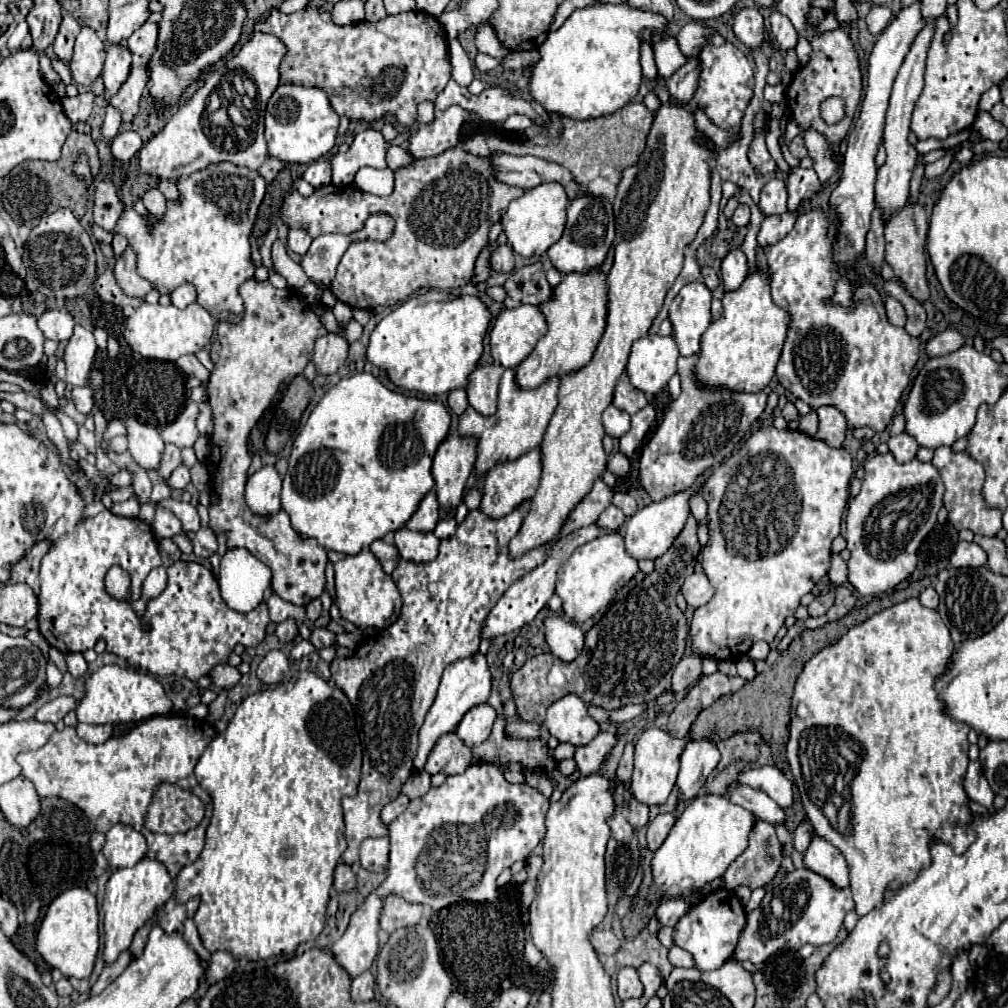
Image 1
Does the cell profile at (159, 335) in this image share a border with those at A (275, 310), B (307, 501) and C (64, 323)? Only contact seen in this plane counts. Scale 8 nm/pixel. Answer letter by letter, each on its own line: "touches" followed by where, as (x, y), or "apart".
A: touches (214, 328)
B: apart
C: apart

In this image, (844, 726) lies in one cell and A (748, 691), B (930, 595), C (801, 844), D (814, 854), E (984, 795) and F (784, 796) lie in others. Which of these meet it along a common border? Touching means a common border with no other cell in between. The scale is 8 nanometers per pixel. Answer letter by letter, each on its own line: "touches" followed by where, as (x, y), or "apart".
A: touches (808, 660)
B: touches (925, 606)
C: touches (811, 824)
D: touches (839, 852)
E: touches (963, 779)
F: touches (792, 781)

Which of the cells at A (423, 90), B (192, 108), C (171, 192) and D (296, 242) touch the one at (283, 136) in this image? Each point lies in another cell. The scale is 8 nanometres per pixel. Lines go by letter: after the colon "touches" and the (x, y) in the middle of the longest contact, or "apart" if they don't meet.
A: touches (315, 86)
B: touches (264, 119)
C: apart
D: apart

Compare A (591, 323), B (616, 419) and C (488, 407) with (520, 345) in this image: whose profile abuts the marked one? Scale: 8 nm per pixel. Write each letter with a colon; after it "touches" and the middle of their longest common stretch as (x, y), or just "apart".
A: touches (538, 340)
B: apart
C: touches (499, 363)

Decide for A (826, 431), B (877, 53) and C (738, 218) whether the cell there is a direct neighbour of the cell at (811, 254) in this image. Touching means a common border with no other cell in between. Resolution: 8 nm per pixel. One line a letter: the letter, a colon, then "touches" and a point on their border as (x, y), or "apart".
A: touches (837, 410)
B: touches (836, 260)
C: apart

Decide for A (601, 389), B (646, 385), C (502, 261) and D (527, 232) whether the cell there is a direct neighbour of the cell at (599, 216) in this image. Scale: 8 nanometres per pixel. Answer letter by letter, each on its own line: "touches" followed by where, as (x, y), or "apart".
A: touches (614, 224)
B: apart
C: apart
D: touches (563, 229)

